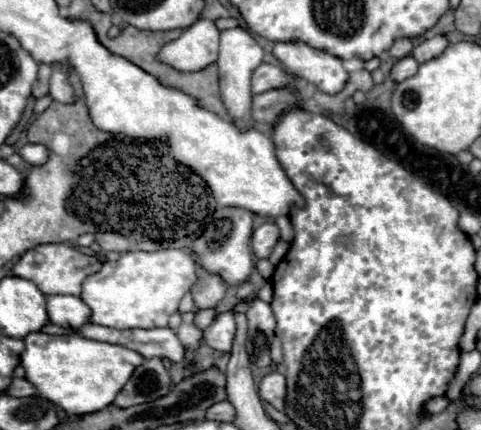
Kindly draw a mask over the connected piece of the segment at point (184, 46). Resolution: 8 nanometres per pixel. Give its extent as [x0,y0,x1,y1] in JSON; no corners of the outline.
[158,19,220,71]

